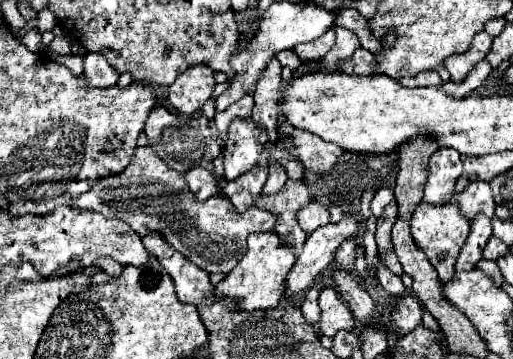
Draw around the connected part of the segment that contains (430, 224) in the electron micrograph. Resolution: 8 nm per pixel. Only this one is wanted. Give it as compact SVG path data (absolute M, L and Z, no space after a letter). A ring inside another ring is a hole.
M421 202L411 218L411 238L425 252L429 262L437 268L441 286L453 280L455 260L463 244L467 242L467 236L469 236L469 220L459 214L459 206L455 202L449 202L443 206L431 206L431 204Z

